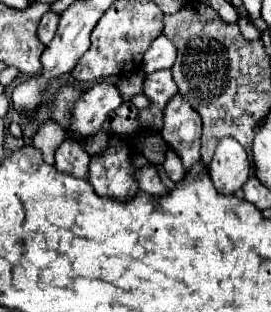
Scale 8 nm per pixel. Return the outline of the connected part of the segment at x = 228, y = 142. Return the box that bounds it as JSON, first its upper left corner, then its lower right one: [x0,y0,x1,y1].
[209,139,249,195]

